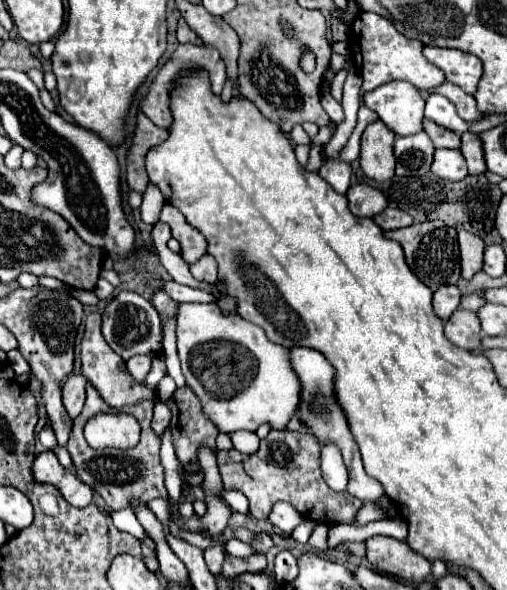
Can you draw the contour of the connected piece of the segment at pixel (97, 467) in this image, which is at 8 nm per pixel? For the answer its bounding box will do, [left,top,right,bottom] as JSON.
[67,384,165,510]

